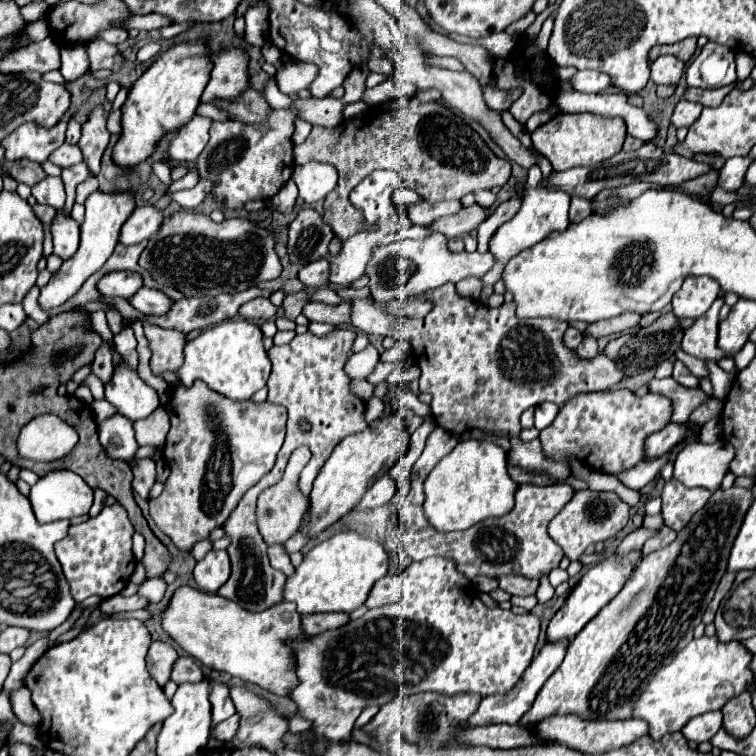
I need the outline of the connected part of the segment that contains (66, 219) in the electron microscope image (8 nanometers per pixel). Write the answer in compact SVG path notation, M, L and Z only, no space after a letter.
M58 216L52 222L52 236L54 236L54 254L60 260L68 260L78 250L80 240L80 224L74 222L70 216Z

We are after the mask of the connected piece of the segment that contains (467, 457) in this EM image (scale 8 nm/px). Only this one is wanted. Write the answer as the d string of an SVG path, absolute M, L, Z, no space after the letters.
M464 438L444 456L424 482L424 512L440 532L466 530L488 516L504 516L514 506L514 488L518 484L506 472L506 452L492 440Z

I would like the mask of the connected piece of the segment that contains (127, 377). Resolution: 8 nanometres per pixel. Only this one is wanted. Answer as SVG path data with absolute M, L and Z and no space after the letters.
M122 362L112 380L106 384L104 398L116 408L118 414L134 422L148 418L160 406L158 394L150 386L146 386L138 378L138 372L130 370L126 362Z

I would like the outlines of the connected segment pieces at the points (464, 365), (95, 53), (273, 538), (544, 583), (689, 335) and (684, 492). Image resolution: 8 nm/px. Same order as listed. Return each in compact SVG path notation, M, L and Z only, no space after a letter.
M454 284L426 292L424 298L434 300L434 312L422 320L406 320L404 316L378 312L378 308L364 298L352 304L348 324L368 336L396 336L412 344L422 370L420 392L432 394L432 416L440 428L454 434L468 434L474 428L504 430L512 436L512 450L508 454L512 464L548 472L556 480L570 476L568 462L546 458L538 440L518 442L522 412L540 402L564 406L578 394L612 390L626 376L604 354L594 360L580 360L576 352L568 350L562 344L562 334L568 324L562 320L522 320L516 316L514 302L488 308L482 302L460 298L454 292Z
M94 40L88 44L88 56L90 56L90 66L92 70L100 70L100 68L108 68L108 70L118 70L124 60L118 54L114 44L108 44L104 40Z
M300 446L292 452L290 460L288 460L288 466L286 466L286 472L284 472L284 478L274 484L272 488L266 488L260 496L258 496L258 504L256 504L256 526L258 526L258 532L262 534L262 538L266 540L266 544L284 544L292 534L298 532L308 508L310 508L310 500L308 496L304 496L300 490L298 490L298 476L300 476L300 470L308 464L310 460L310 450L306 446Z
M546 574L546 576L540 578L540 586L538 586L538 590L536 590L536 598L538 598L540 604L544 604L546 600L552 598L552 594L554 594L554 588L550 586L550 582L548 582L548 574Z
M718 298L706 312L706 316L700 316L682 338L682 350L700 358L700 360L722 360L726 358L726 352L718 348L718 312L722 308L724 300Z
M672 478L665 483L661 495L664 524L680 532L690 522L690 518L708 502L708 498L710 492L706 492L704 488L686 488Z

